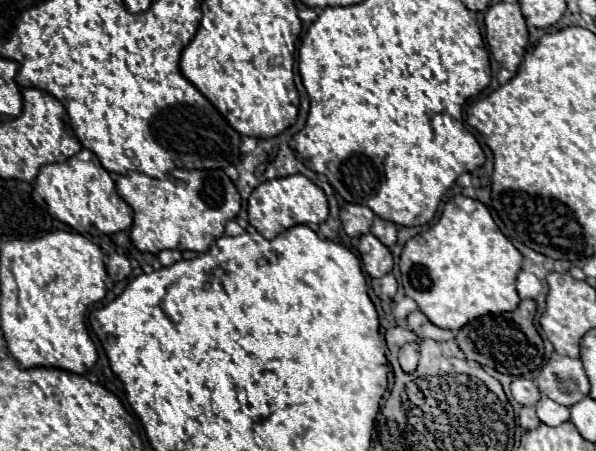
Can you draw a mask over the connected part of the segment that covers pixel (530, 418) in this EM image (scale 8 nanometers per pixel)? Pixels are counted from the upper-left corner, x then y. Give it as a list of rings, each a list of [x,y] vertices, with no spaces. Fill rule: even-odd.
[[[523,406],[521,408],[521,414],[519,414],[519,422],[521,422],[521,428],[523,430],[529,430],[529,428],[537,428],[537,424],[541,422],[535,414],[535,408],[527,408]]]

